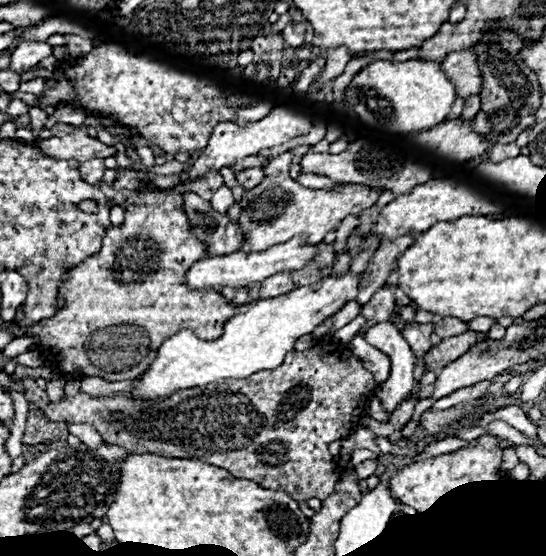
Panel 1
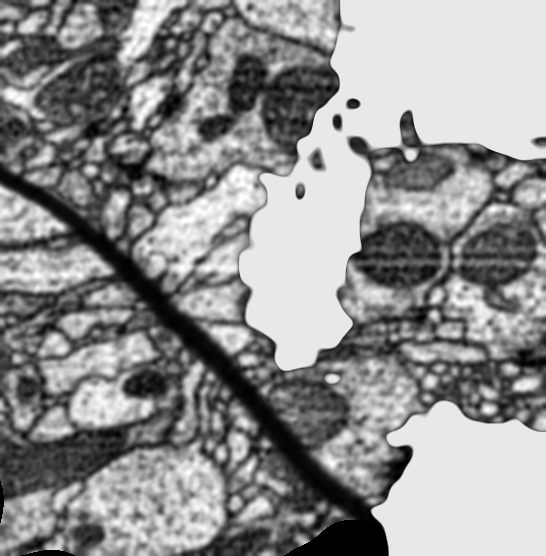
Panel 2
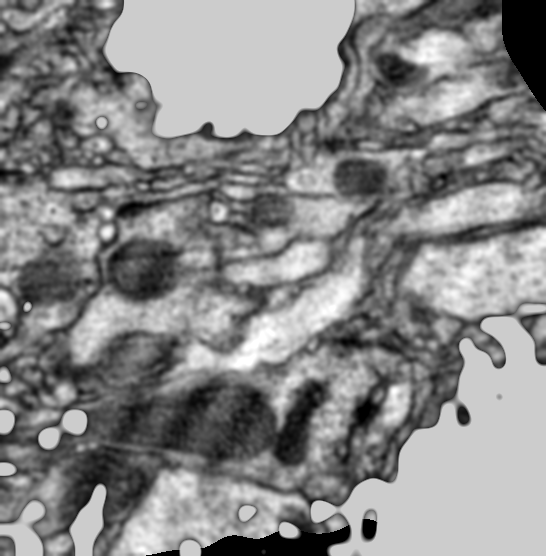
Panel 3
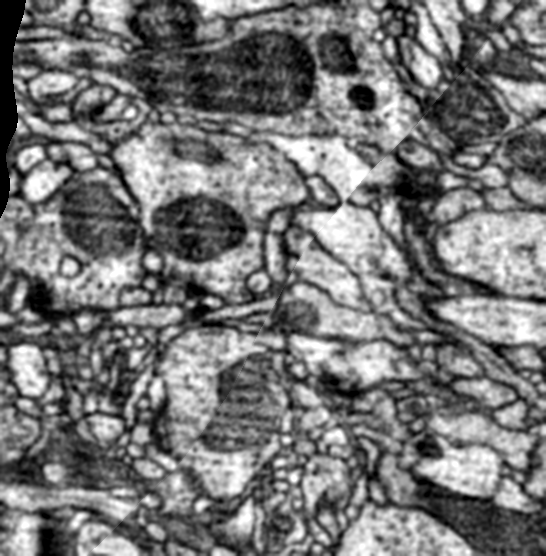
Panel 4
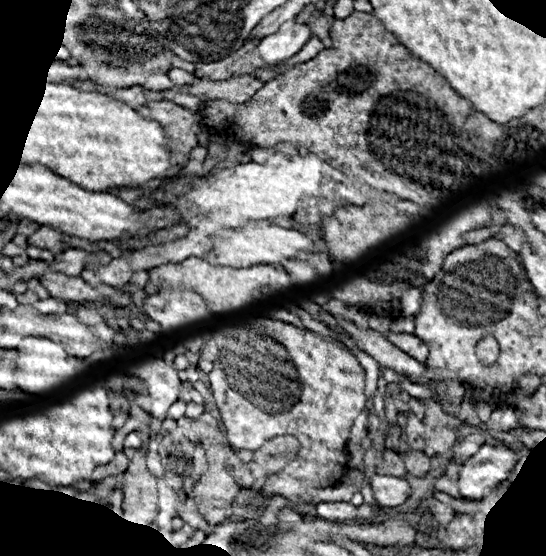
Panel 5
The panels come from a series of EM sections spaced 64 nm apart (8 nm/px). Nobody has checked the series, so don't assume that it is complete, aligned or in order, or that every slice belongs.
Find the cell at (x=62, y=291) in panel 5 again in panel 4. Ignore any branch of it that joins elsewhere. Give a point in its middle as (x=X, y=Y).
(x=494, y=394)

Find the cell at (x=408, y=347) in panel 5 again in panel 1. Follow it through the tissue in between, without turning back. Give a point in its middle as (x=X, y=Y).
(x=93, y=171)

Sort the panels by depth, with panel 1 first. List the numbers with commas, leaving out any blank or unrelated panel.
1, 3, 2, 4, 5

